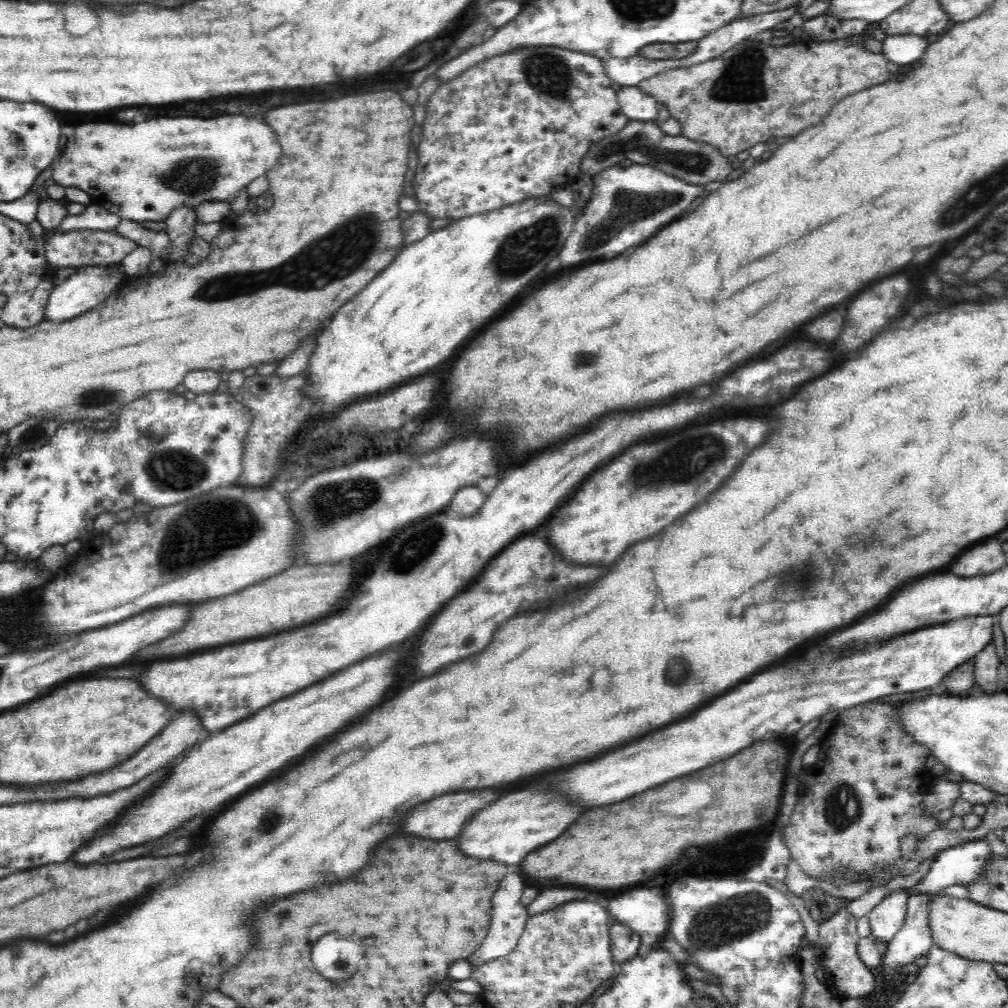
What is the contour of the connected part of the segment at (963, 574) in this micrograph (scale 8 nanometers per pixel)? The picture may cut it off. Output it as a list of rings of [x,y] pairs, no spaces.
[[[990,540],[958,556],[950,572],[961,578],[986,577],[1006,565],[1003,543],[998,540]]]

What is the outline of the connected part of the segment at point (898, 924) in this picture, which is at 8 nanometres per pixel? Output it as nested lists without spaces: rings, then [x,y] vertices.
[[[896,890],[868,913],[871,937],[882,948],[902,928],[907,913],[907,900],[905,890]]]

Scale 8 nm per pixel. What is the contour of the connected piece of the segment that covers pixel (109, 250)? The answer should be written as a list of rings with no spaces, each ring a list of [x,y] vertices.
[[[74,230],[56,233],[45,238],[45,263],[48,268],[80,268],[94,265],[120,263],[121,260],[138,247],[136,241],[117,235],[116,232],[96,232],[95,230]]]

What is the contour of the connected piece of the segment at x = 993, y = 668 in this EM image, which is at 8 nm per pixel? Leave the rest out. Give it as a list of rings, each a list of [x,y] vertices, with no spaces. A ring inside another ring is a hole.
[[[990,639],[975,656],[975,682],[982,687],[984,694],[994,694],[996,685],[1000,682],[996,675],[1000,663],[996,644]]]

